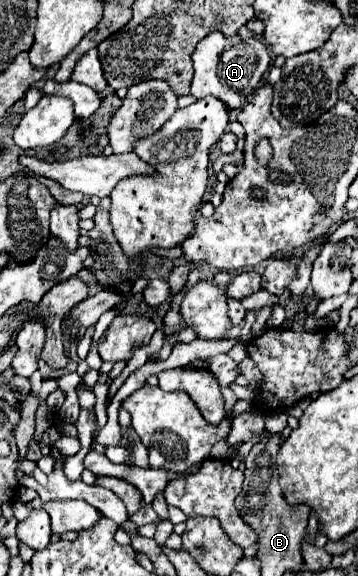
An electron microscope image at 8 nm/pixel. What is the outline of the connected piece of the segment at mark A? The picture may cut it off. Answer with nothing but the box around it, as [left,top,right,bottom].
[191,32,271,110]

